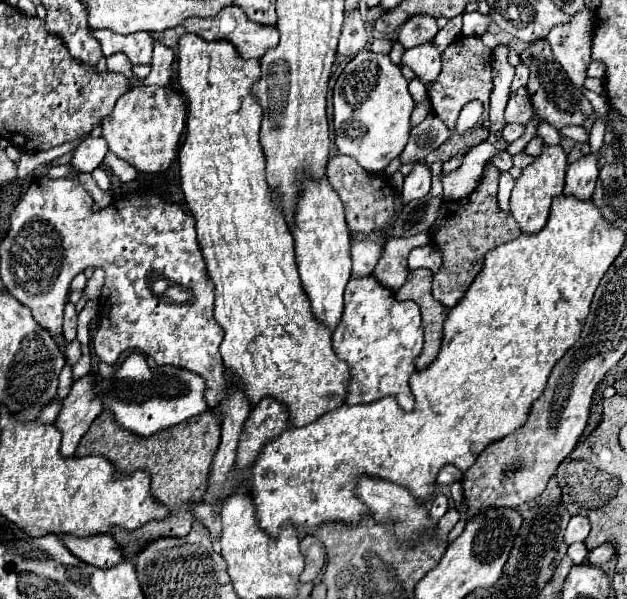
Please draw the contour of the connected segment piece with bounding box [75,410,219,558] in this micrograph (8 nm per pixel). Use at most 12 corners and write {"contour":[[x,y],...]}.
{"contour":[[103,410],[75,456],[119,474],[151,470],[171,516],[111,536],[127,558],[153,538],[183,538],[219,448],[215,410],[151,438]]}

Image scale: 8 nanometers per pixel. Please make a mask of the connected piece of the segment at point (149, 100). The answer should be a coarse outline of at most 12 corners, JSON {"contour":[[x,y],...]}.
{"contour":[[167,86],[129,88],[103,138],[145,174],[177,160],[187,102]]}

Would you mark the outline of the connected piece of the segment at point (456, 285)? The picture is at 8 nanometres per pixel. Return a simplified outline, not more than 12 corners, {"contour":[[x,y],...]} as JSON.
{"contour":[[499,174],[443,202],[431,244],[433,296],[463,298],[485,254],[521,234],[497,206]]}

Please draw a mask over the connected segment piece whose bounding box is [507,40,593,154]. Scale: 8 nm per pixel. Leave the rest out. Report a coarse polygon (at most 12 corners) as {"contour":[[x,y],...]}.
{"contour":[[545,40],[521,50],[535,122],[507,148],[519,154],[537,126],[583,126],[591,102]]}

